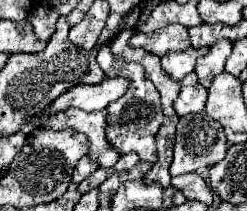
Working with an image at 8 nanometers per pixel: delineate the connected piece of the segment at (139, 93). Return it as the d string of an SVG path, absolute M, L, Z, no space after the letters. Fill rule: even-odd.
M109 43L101 45L97 49L97 63L101 65L101 69L105 71L105 77L125 77L131 81L131 85L127 87L125 95L117 101L113 101L107 111L107 141L117 149L119 155L125 153L137 153L141 157L141 161L147 163L155 163L157 161L157 147L155 147L155 135L163 123L163 111L161 111L161 101L159 101L159 93L155 89L155 85L145 77L145 69L141 69L141 65L137 63L129 63L123 57L117 57L111 53Z

